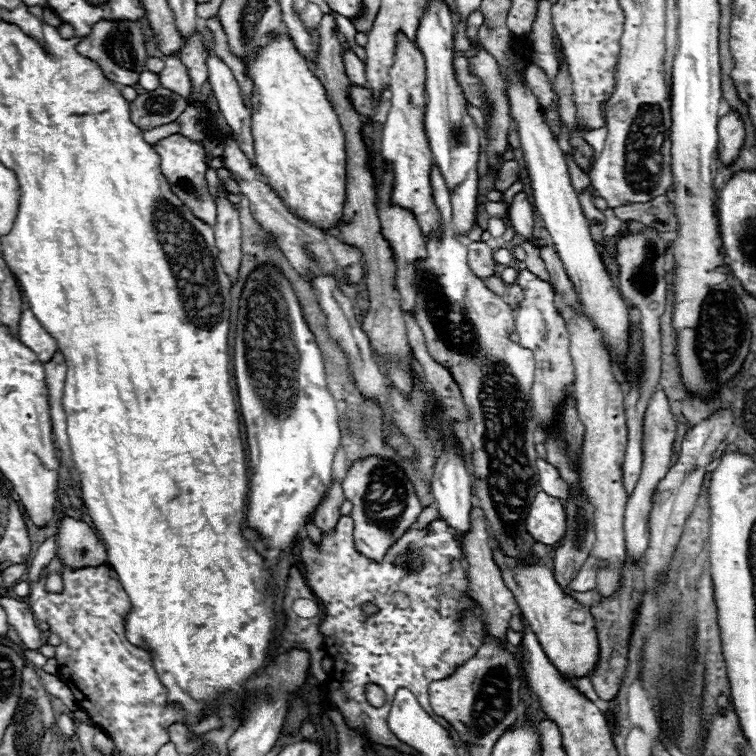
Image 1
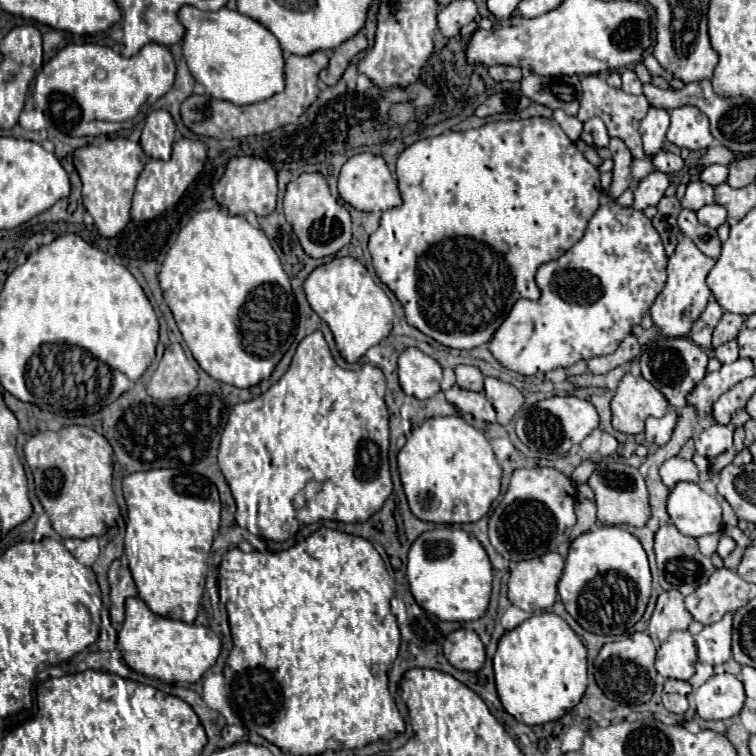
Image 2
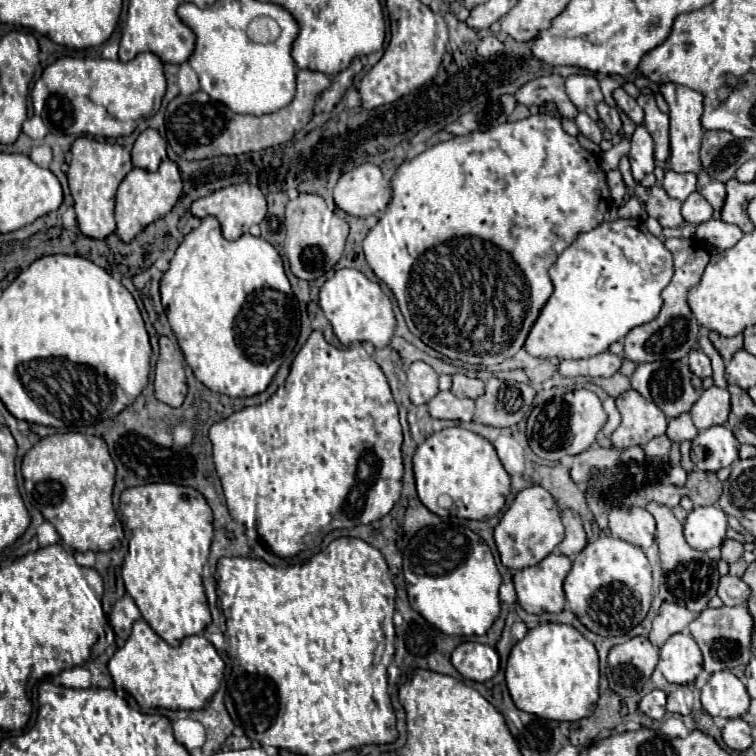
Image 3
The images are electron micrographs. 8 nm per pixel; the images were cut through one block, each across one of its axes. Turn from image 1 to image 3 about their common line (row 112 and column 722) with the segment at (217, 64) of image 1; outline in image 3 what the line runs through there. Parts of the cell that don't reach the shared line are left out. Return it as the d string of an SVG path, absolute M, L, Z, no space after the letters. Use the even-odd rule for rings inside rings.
M712 218L696 228L696 236L708 244L714 244L718 250L728 250L744 236L744 232L738 226Z

